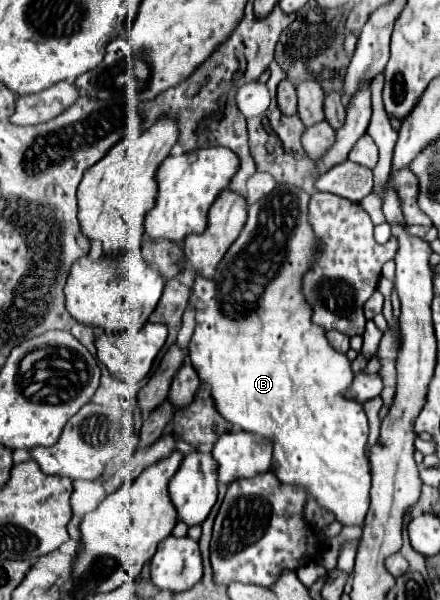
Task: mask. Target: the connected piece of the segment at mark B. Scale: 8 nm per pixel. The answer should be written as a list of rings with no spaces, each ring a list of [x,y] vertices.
[[[278,184],[268,196],[264,196],[260,202],[256,202],[250,210],[248,210],[248,222],[244,226],[244,230],[240,232],[238,240],[230,246],[230,250],[226,252],[224,260],[220,262],[216,276],[212,280],[206,278],[196,278],[192,292],[200,298],[200,306],[196,310],[196,330],[192,334],[190,340],[190,360],[194,370],[198,372],[200,380],[204,384],[210,386],[212,392],[212,400],[216,410],[236,428],[242,428],[244,432],[256,434],[264,440],[268,440],[272,444],[272,466],[270,472],[276,474],[276,478],[282,484],[294,484],[298,488],[304,488],[304,492],[308,494],[308,498],[314,498],[318,502],[318,506],[330,514],[334,514],[334,518],[344,524],[344,526],[364,526],[366,520],[366,512],[368,512],[368,490],[370,490],[370,462],[366,456],[366,444],[368,444],[368,418],[366,412],[362,408],[360,402],[356,400],[346,400],[342,394],[346,392],[346,388],[350,386],[354,372],[350,368],[350,360],[346,354],[336,352],[326,336],[324,336],[324,328],[318,328],[316,324],[312,324],[312,308],[308,308],[304,296],[300,294],[300,280],[304,276],[304,272],[310,268],[310,264],[314,262],[314,234],[312,228],[308,224],[308,200],[310,196],[306,192],[302,192],[298,186],[284,186]]]

